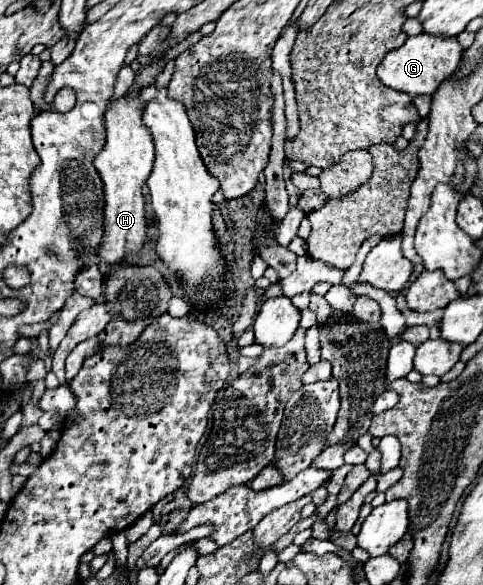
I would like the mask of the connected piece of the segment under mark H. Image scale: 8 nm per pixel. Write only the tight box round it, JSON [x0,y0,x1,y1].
[94,94,154,264]

